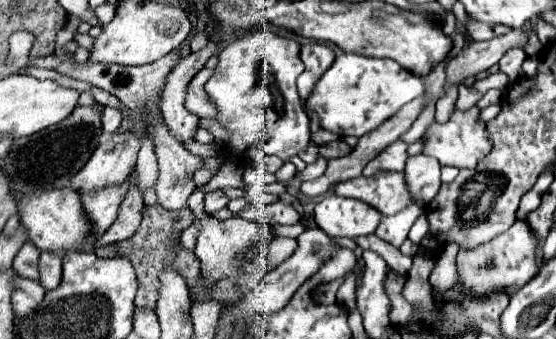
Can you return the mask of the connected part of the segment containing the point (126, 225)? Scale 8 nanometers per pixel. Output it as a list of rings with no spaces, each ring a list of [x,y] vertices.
[[[134,172],[128,182],[130,182],[130,188],[128,188],[124,200],[120,202],[118,218],[116,218],[116,222],[104,232],[104,236],[100,236],[100,238],[96,240],[96,244],[94,244],[96,248],[108,246],[108,244],[114,244],[114,242],[120,242],[120,240],[130,238],[130,236],[136,232],[136,228],[138,228],[138,224],[140,224],[140,220],[142,220],[144,202],[142,202],[142,194],[140,194],[140,190],[138,190],[138,174]]]

